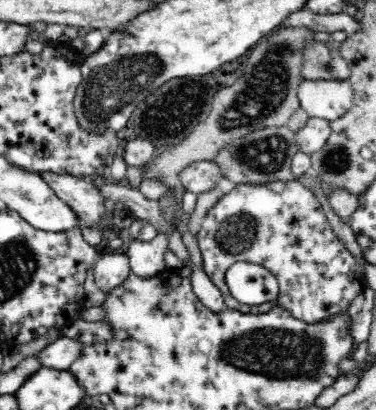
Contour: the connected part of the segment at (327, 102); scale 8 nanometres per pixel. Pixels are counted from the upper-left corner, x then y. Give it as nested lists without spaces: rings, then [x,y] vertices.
[[[305,80],[297,89],[297,97],[310,118],[325,119],[331,124],[353,108],[354,91],[348,80]]]

